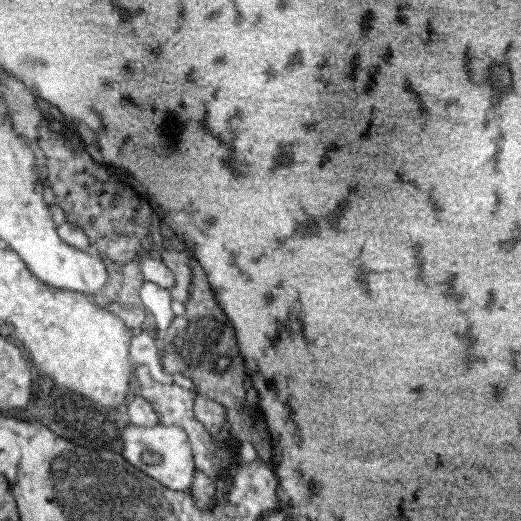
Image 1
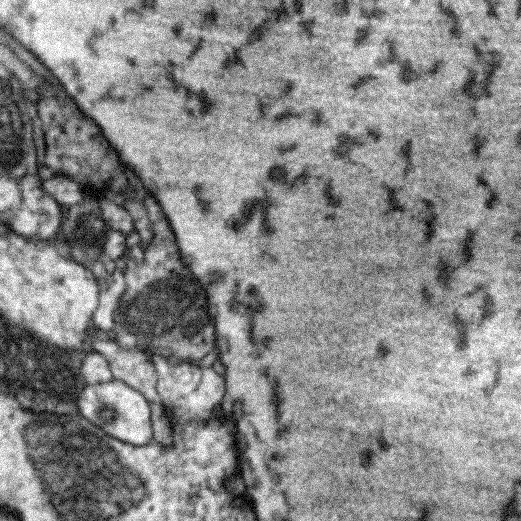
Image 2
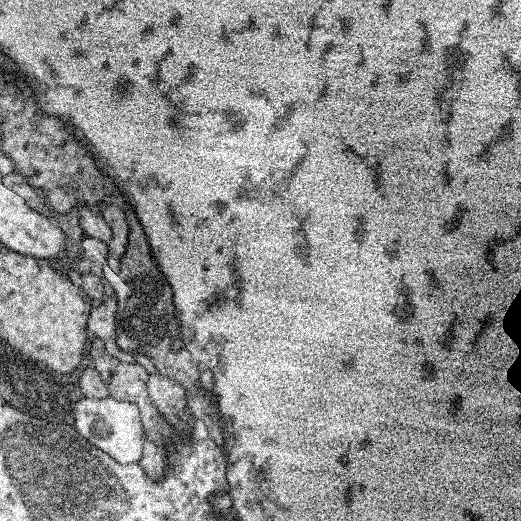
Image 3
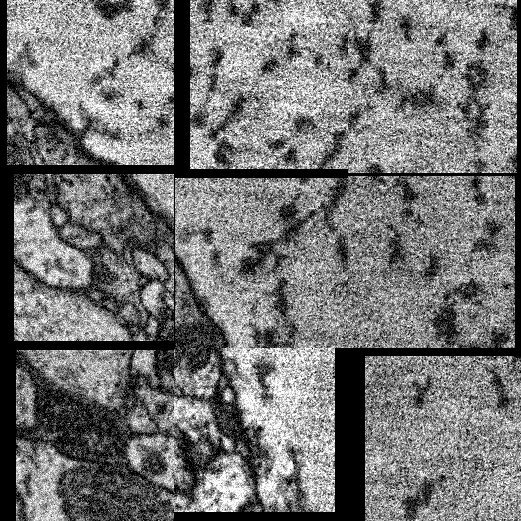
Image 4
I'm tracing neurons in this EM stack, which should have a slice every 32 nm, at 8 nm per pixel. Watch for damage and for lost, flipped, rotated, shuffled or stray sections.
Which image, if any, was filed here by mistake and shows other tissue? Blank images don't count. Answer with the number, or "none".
none

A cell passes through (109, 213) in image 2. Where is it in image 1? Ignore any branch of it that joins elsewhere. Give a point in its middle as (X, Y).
(155, 271)

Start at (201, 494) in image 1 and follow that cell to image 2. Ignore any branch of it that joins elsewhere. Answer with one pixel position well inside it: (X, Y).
(161, 427)

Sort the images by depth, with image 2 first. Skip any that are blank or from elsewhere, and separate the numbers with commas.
2, 4, 3, 1

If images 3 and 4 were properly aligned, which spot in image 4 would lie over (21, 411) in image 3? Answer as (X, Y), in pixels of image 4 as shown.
(75, 455)

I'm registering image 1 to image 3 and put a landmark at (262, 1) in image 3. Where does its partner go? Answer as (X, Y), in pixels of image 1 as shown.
(305, 33)

